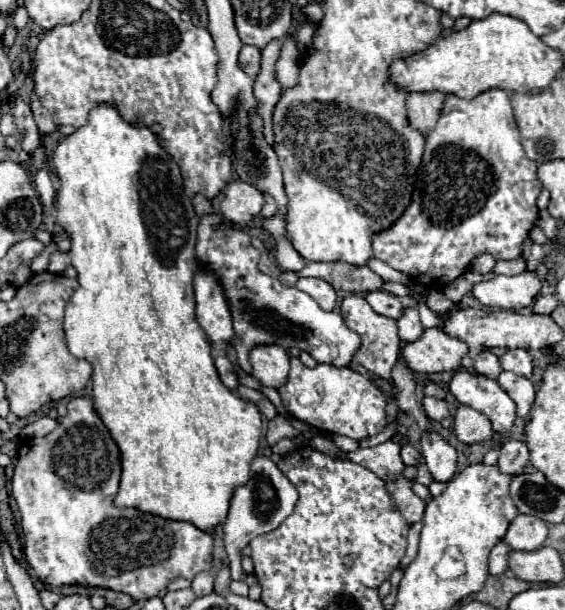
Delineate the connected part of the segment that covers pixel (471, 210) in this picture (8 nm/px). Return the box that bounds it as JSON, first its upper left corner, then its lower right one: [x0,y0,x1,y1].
[374,88,542,290]

